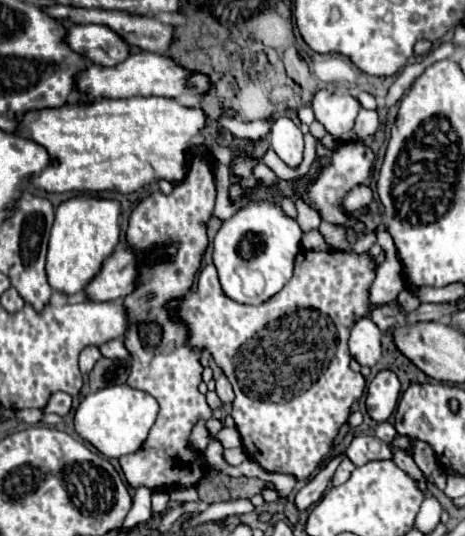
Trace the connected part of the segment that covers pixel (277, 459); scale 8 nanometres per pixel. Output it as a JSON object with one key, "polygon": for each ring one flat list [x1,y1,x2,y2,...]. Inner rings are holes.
{"polygon":[[301,250,295,258,295,274,273,298,251,306,239,304,225,296,213,264,199,274,197,288,183,300,169,304,173,314,183,318,189,328,189,340,195,348,207,348,225,372,235,390,231,416,241,434,243,448,265,472,291,474,307,480,333,448,339,428,347,422,351,406,363,396,365,380,361,372,353,372,349,362,347,338,351,326,369,314,369,286,375,280,375,264,369,254,353,252,315,252]]}

